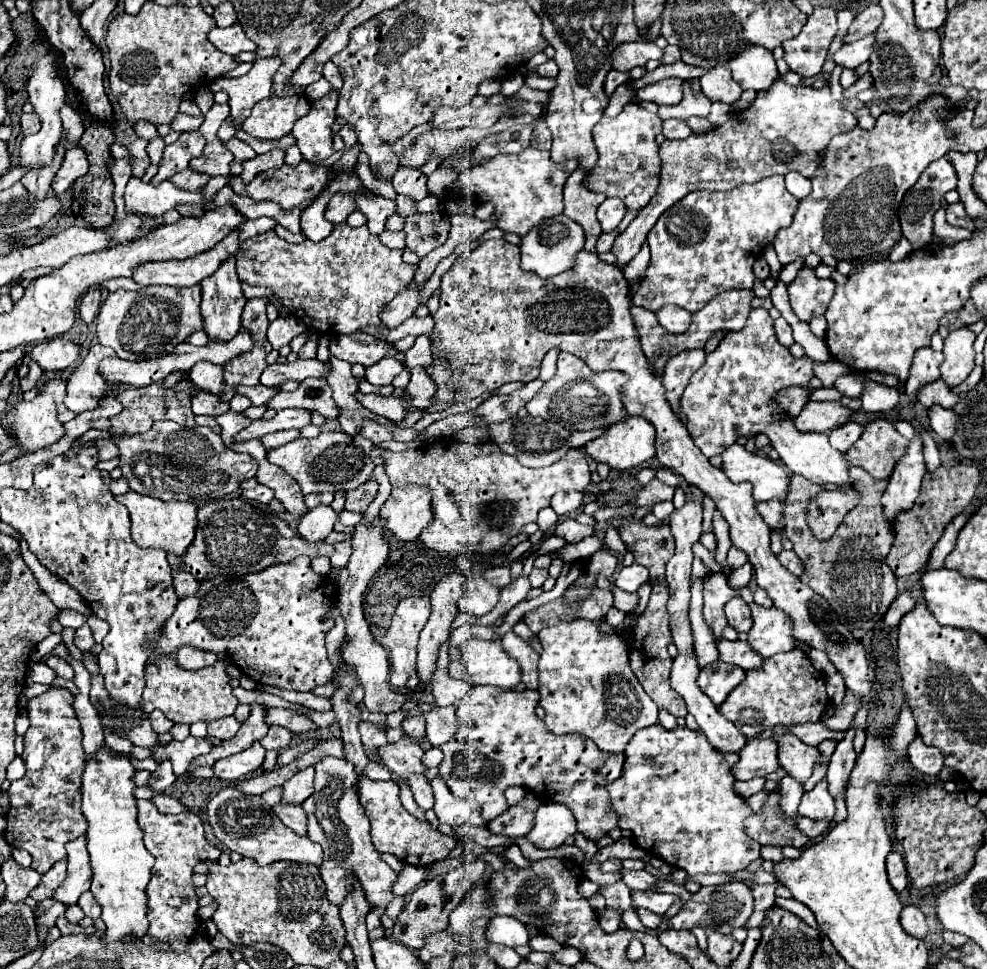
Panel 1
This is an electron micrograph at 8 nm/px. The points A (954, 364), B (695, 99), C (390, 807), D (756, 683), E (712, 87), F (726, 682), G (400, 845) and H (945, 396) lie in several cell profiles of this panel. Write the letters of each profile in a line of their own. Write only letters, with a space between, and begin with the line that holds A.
A
B
C G
D
E
F
H

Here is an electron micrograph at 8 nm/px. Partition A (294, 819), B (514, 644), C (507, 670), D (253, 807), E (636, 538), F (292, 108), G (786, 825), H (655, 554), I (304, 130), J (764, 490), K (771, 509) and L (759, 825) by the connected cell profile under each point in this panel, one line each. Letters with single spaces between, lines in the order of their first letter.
A
B
C
D
E H
F
G L
I
J
K

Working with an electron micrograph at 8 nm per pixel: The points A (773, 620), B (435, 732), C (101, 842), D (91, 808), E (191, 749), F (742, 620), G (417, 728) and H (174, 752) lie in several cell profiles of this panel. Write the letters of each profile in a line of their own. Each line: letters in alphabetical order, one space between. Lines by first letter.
A
B
C D
E H
F
G

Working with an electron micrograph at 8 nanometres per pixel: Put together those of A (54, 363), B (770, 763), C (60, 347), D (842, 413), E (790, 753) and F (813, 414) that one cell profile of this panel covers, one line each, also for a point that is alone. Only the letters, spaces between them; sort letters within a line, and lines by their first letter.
A C
B
D F
E

